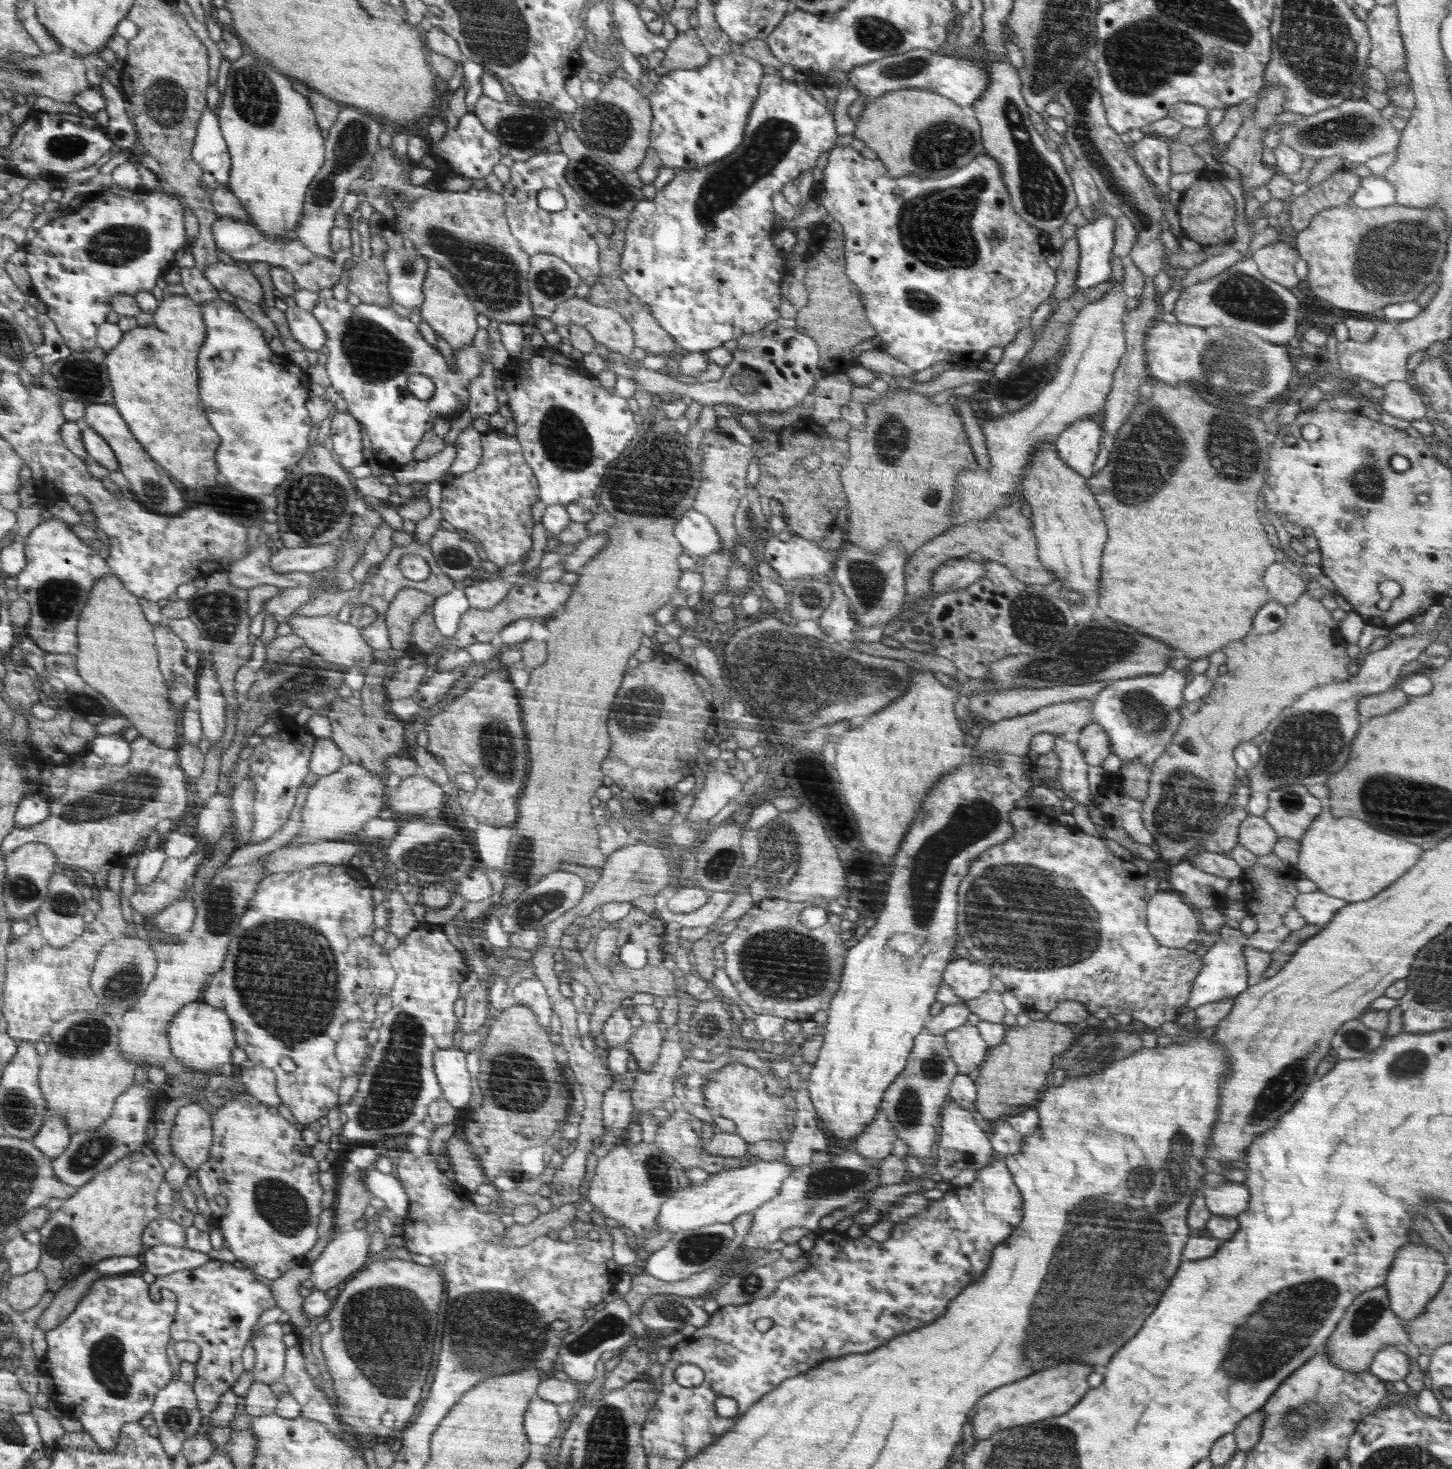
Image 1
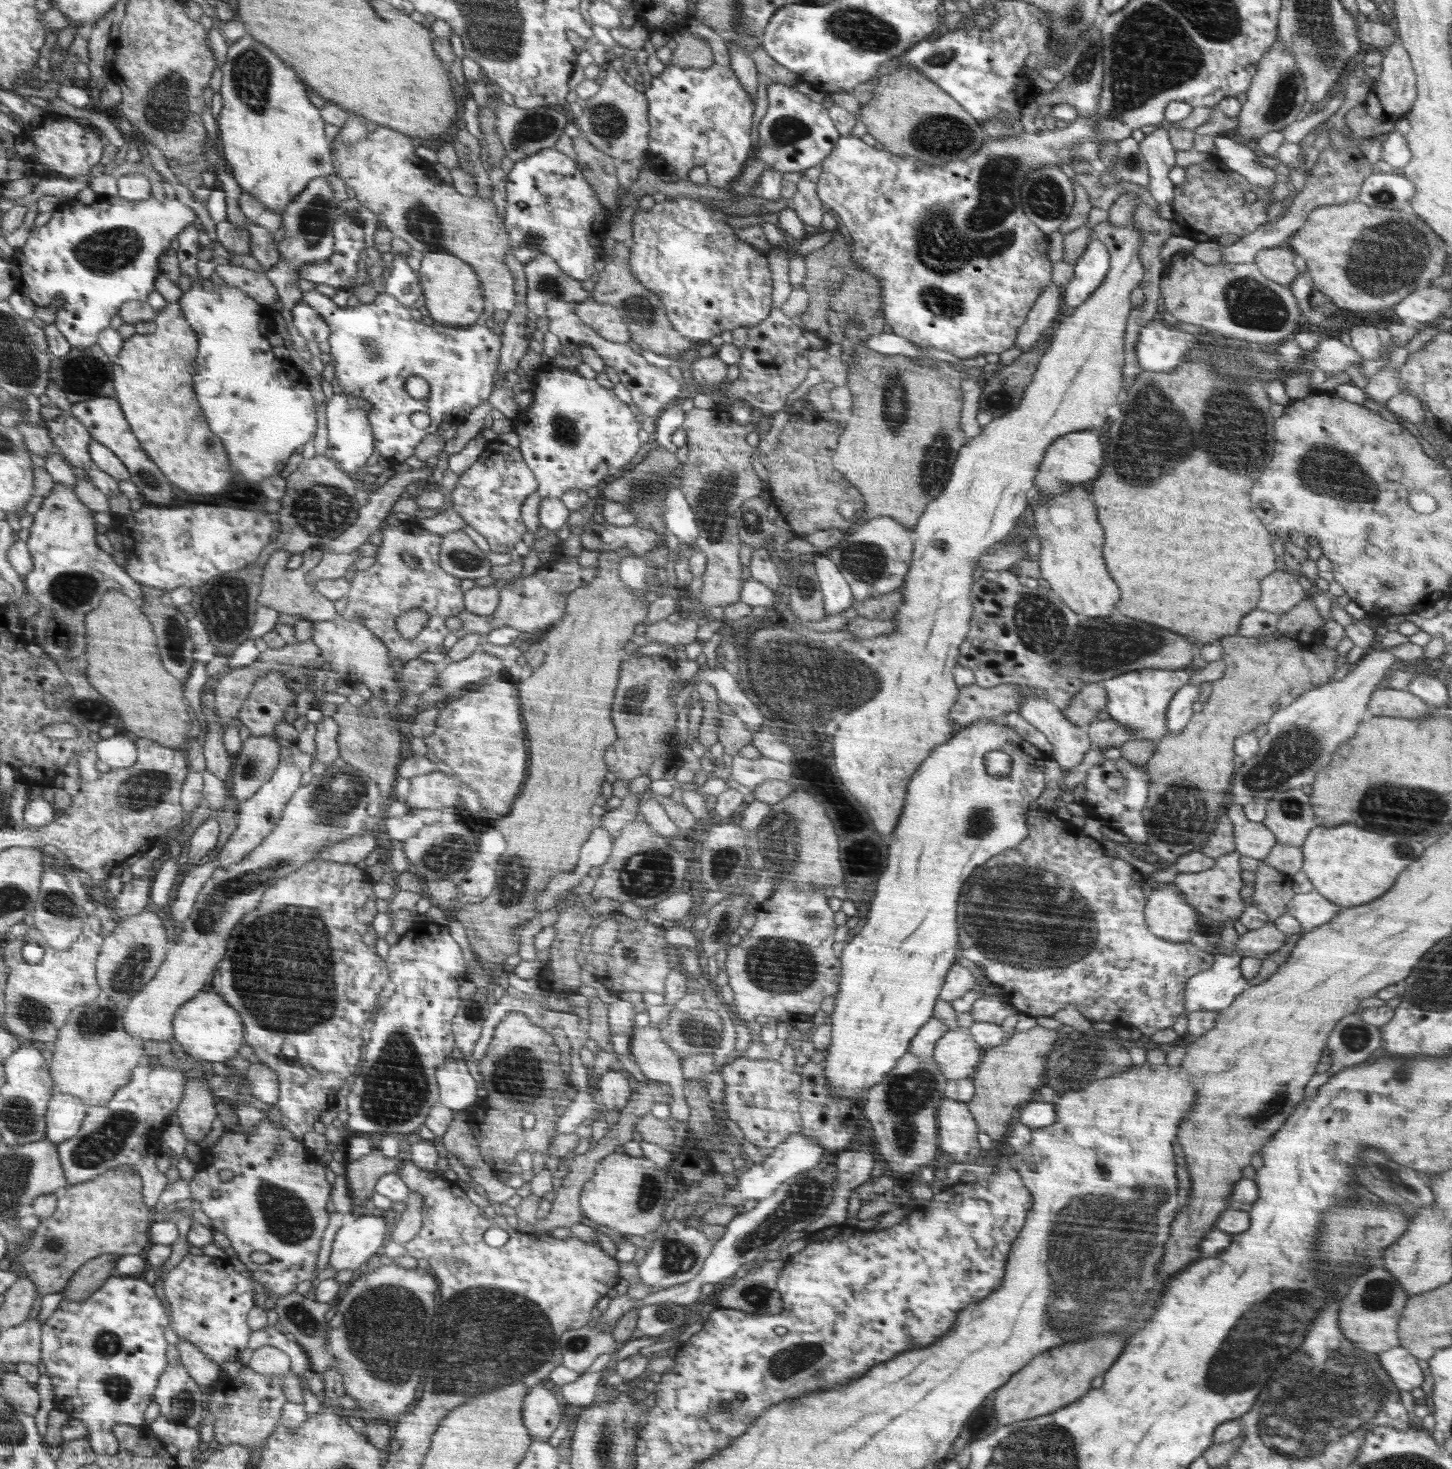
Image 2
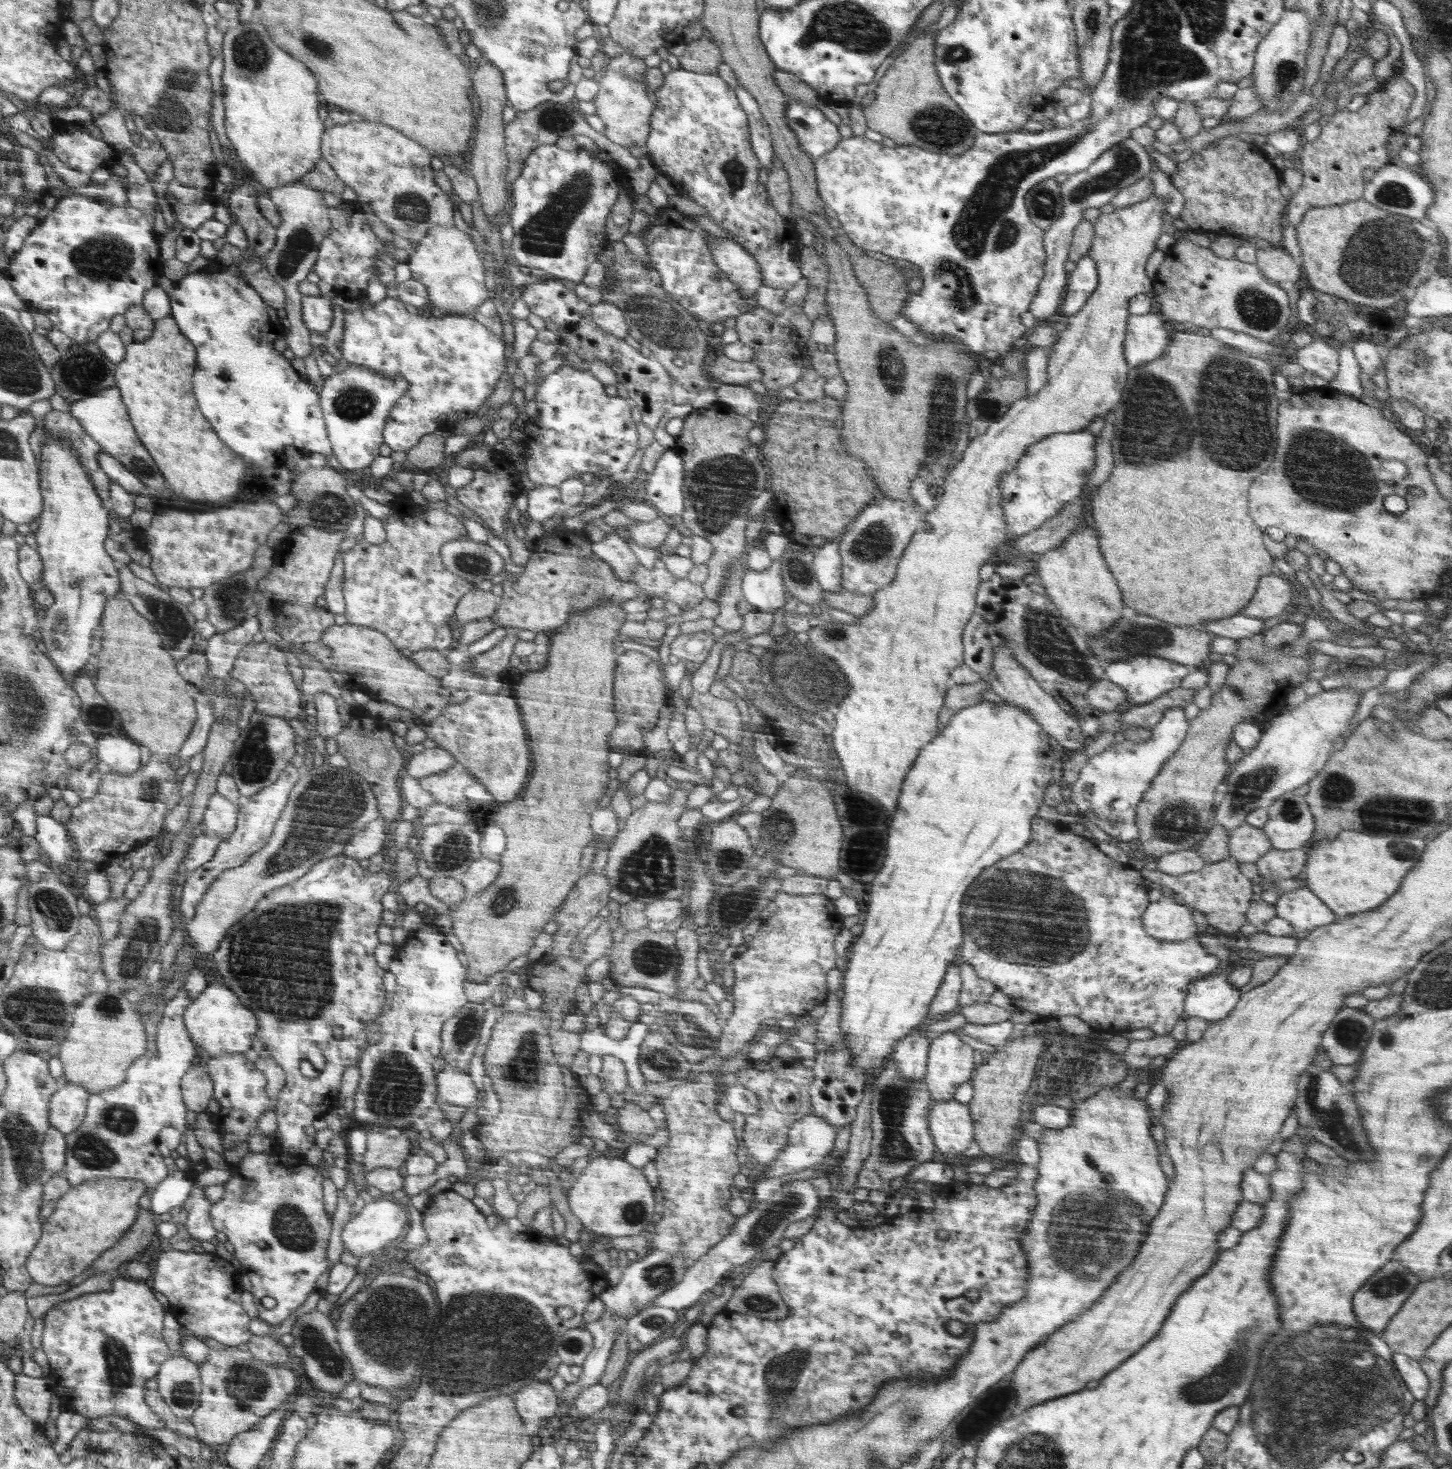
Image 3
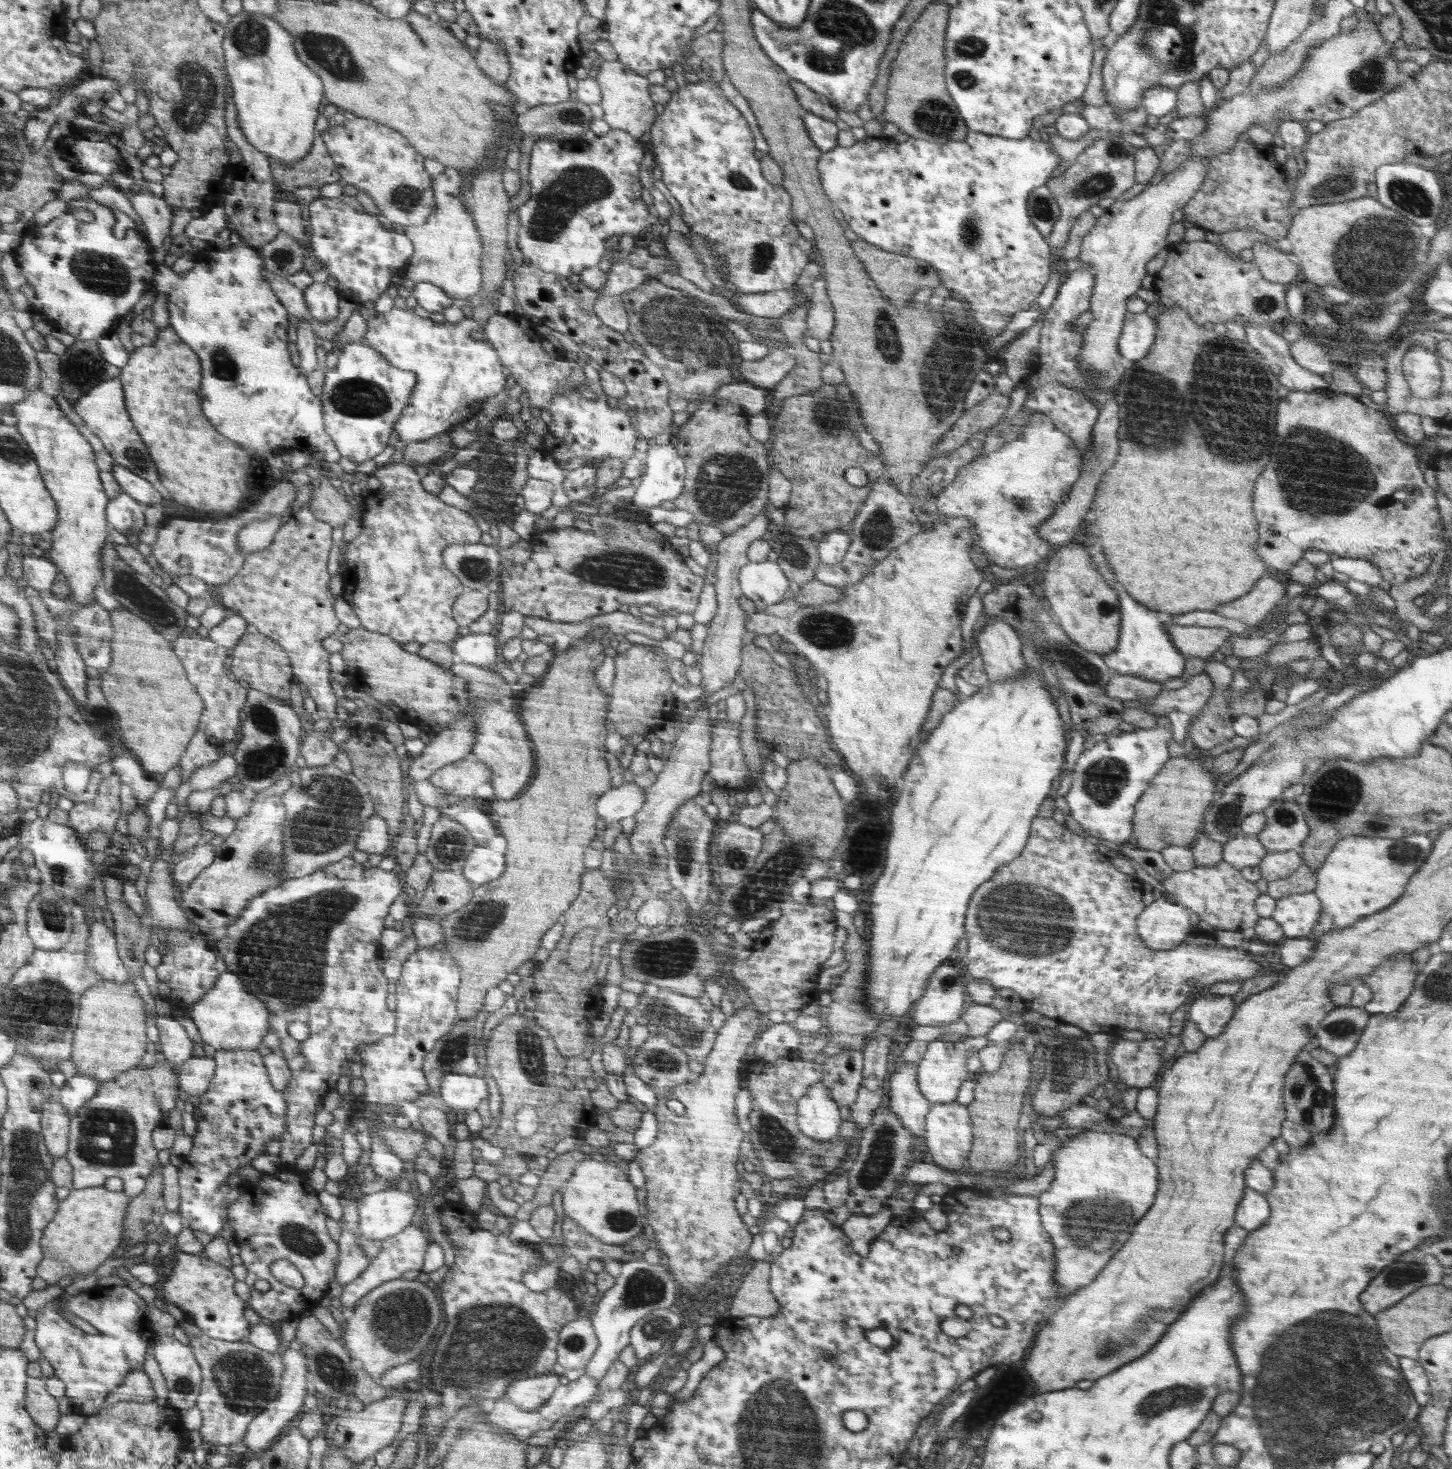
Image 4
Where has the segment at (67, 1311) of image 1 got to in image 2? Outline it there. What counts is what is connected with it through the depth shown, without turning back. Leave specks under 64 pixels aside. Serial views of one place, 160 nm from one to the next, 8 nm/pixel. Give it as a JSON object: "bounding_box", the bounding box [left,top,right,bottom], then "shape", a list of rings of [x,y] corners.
{"bounding_box":[63,1253,121,1302],"shape":[[[118,1253],[103,1254],[90,1262],[87,1262],[68,1284],[63,1292],[63,1298],[82,1302],[88,1300],[92,1294],[102,1289],[109,1278],[114,1276],[113,1272],[121,1259]]]}

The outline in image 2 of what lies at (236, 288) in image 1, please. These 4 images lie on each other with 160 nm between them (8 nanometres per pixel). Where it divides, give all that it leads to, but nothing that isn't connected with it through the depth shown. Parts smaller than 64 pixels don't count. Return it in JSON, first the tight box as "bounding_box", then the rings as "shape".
{"bounding_box":[215,262,277,305],"shape":[[[221,262],[215,268],[215,272],[228,286],[234,286],[242,292],[249,293],[254,300],[267,305],[275,304],[277,287],[266,274],[228,262]]]}

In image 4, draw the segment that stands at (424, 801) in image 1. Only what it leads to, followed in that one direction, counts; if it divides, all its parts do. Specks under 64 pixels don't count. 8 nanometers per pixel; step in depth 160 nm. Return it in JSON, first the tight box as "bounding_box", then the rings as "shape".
{"bounding_box":[429,752,491,800],"shape":[[[471,752],[457,763],[439,768],[429,779],[432,786],[446,793],[452,799],[469,800],[474,789],[480,784],[489,782],[491,770],[480,762]]]}

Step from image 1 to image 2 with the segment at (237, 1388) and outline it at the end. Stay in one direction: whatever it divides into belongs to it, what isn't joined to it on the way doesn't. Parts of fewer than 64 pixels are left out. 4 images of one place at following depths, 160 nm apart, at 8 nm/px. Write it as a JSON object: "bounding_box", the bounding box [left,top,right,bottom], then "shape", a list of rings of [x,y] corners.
{"bounding_box":[247,1346,292,1376],"shape":[[[261,1346],[252,1351],[251,1358],[247,1364],[252,1370],[264,1376],[280,1376],[289,1371],[292,1358],[288,1358],[282,1349],[274,1346]]]}

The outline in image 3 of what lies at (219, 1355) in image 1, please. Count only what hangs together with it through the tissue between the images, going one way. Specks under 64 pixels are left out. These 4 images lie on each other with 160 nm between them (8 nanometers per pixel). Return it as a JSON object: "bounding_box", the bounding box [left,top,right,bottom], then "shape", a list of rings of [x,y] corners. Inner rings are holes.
{"bounding_box":[154,1251,253,1346],"shape":[[[167,1251],[158,1259],[154,1288],[163,1293],[173,1308],[177,1320],[197,1339],[212,1338],[225,1346],[248,1343],[253,1334],[249,1331],[251,1318],[241,1305],[240,1274],[229,1260],[218,1258],[210,1251]],[[186,1272],[192,1278],[186,1278]],[[234,1274],[238,1280],[232,1280]]]}

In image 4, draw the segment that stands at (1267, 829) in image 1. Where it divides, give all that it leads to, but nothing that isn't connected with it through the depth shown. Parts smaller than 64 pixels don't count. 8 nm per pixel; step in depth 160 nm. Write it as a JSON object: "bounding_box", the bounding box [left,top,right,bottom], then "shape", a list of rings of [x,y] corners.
{"bounding_box":[1223,834,1267,868],"shape":[[[1240,834],[1223,844],[1223,860],[1234,868],[1254,867],[1264,858],[1267,850],[1257,835]]]}

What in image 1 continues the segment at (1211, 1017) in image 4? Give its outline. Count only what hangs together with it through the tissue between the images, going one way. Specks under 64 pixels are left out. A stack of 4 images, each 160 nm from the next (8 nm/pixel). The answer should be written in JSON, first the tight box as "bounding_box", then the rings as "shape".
{"bounding_box":[1186,939,1250,1009],"shape":[[[1236,939],[1216,941],[1201,958],[1202,968],[1193,982],[1186,1008],[1196,1009],[1218,1000],[1232,1000],[1250,986],[1247,983],[1247,962],[1243,953],[1245,946]]]}

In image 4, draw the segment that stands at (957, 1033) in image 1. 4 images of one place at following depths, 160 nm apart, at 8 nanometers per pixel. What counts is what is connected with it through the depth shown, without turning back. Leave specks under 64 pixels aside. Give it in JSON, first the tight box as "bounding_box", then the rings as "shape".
{"bounding_box":[916,1035,990,1104],"shape":[[[985,1035],[966,1037],[965,1040],[958,1040],[958,1042],[933,1041],[928,1043],[924,1057],[917,1064],[918,1069],[916,1069],[920,1092],[931,1104],[954,1102],[960,1094],[961,1084],[970,1077],[966,1070],[966,1058],[990,1043],[990,1040]]]}

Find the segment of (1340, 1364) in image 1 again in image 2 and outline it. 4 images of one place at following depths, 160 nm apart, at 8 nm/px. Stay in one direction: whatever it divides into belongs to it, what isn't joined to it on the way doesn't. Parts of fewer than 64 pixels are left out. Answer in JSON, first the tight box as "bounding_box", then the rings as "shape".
{"bounding_box":[1338,1266,1409,1353],"shape":[[[1374,1266],[1366,1274],[1358,1277],[1347,1295],[1341,1300],[1338,1326],[1341,1333],[1356,1348],[1366,1352],[1381,1353],[1399,1346],[1397,1328],[1403,1308],[1409,1299],[1407,1292],[1382,1266]]]}

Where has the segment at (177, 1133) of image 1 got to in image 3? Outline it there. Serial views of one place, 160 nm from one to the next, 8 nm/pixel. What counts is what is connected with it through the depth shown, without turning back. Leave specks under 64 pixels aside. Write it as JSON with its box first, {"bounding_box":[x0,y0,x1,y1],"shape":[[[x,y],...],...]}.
{"bounding_box":[182,1065,213,1115],"shape":[[[200,1065],[190,1068],[188,1075],[182,1080],[182,1086],[189,1109],[197,1115],[205,1112],[208,1102],[213,1098],[213,1080],[208,1069]]]}

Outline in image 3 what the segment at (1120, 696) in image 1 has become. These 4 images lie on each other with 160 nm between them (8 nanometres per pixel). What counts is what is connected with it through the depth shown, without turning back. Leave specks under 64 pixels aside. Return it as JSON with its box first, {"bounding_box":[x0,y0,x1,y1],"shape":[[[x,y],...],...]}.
{"bounding_box":[1106,655,1193,706],"shape":[[[1144,655],[1106,664],[1107,678],[1126,691],[1127,702],[1130,706],[1140,706],[1147,702],[1152,702],[1169,690],[1180,687],[1182,679],[1188,676],[1192,670],[1193,668],[1189,668],[1184,664],[1177,664],[1170,660],[1160,659],[1160,657]]]}

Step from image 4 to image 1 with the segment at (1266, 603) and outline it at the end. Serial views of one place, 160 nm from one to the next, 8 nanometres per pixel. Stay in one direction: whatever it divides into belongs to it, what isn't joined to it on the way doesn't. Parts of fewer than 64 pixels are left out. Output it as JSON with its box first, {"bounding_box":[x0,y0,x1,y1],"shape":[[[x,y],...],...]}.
{"bounding_box":[1264,561,1307,606],"shape":[[[1279,561],[1266,568],[1264,586],[1268,594],[1278,604],[1284,606],[1294,604],[1302,594],[1306,593],[1307,579],[1286,569]]]}

